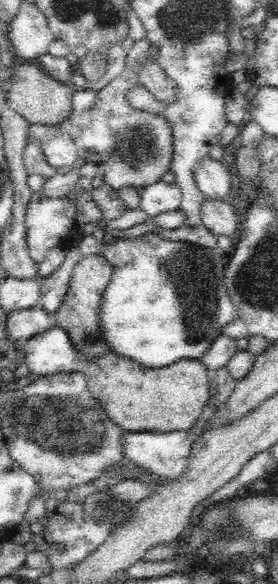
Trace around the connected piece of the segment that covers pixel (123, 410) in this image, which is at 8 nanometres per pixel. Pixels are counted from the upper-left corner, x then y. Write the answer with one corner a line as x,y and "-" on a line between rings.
114,352
84,367
87,386
108,417
124,431
183,432
194,427
205,406
211,404
206,366
197,359
179,359
170,367
148,369

